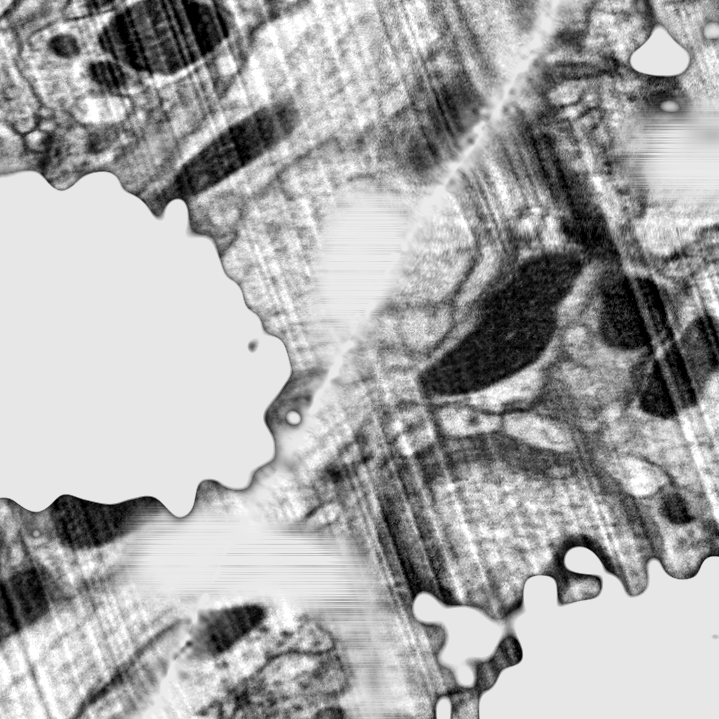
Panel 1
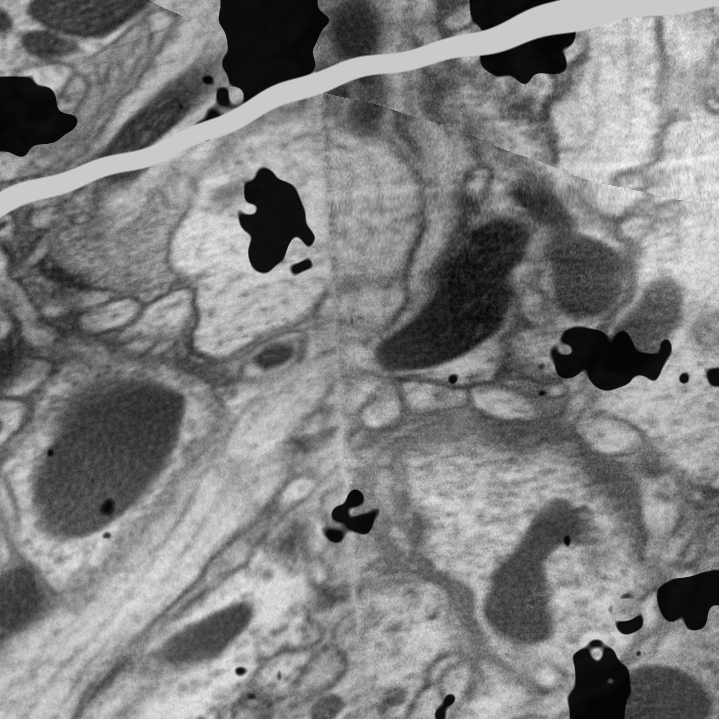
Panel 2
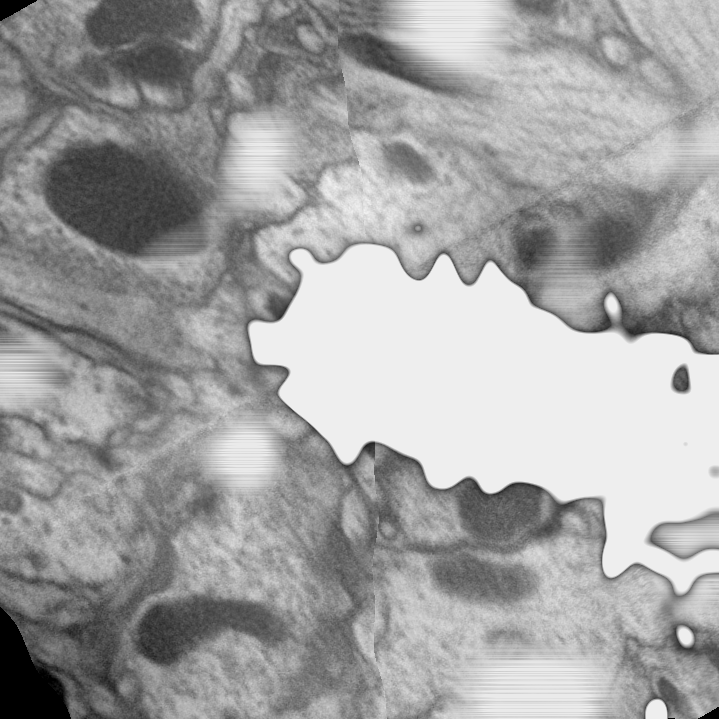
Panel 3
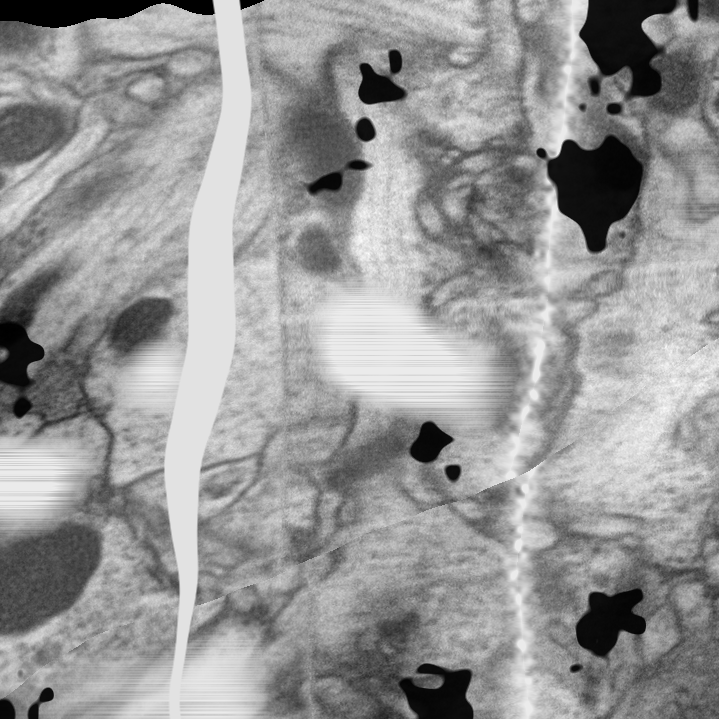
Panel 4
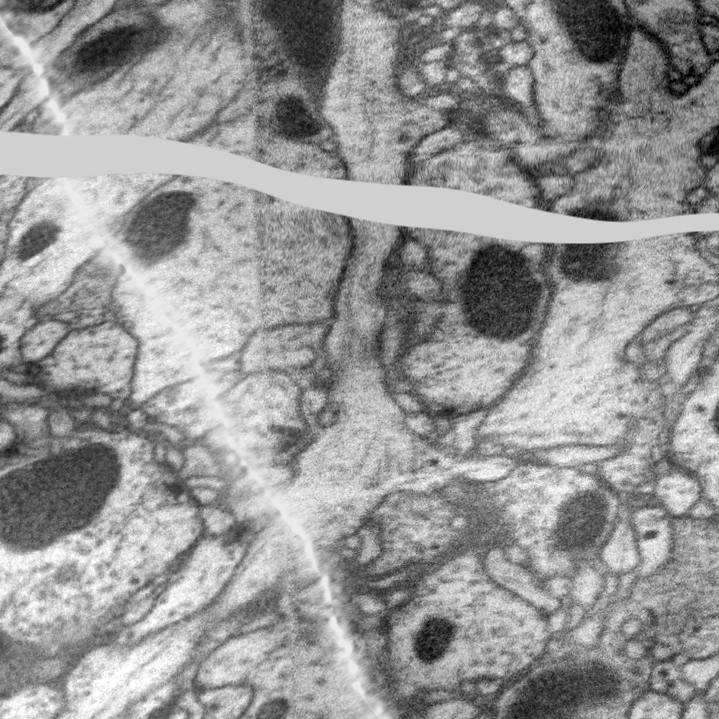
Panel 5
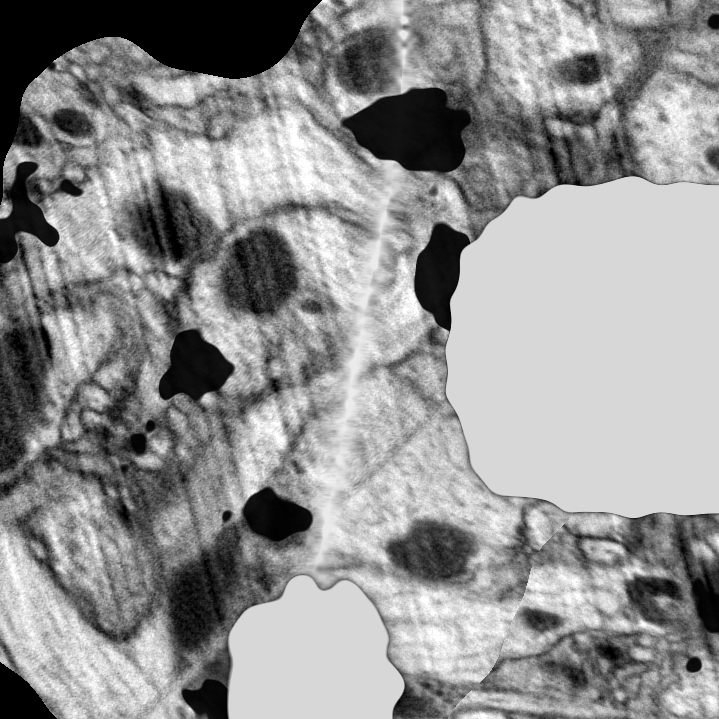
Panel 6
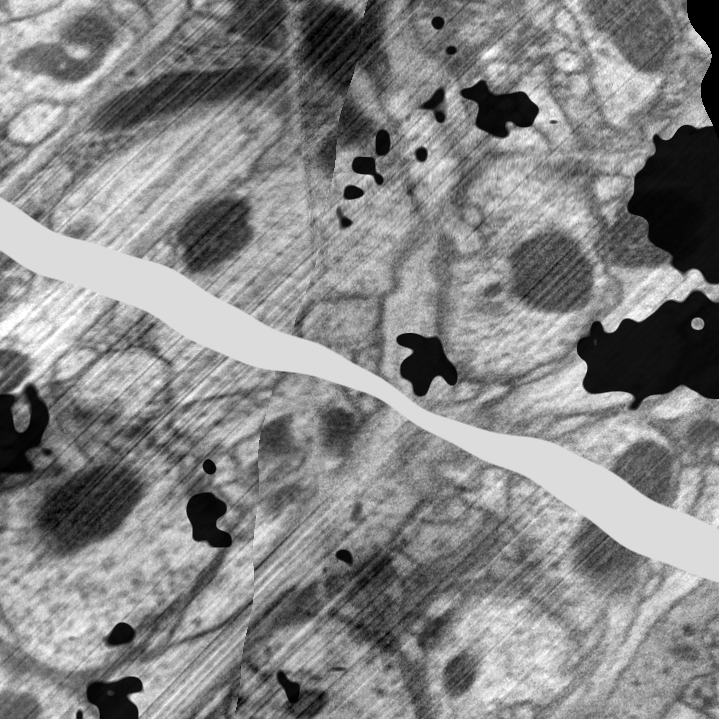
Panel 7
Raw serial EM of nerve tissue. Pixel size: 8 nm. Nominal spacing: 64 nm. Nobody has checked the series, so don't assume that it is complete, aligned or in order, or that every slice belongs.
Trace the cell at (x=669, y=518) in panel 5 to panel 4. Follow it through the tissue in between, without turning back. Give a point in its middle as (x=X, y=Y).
(x=691, y=600)

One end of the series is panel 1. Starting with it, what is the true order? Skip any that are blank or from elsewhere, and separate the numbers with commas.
1, 2, 3, 4, 5, 6, 7

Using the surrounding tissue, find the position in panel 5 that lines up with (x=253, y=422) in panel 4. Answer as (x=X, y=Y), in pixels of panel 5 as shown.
(x=230, y=317)

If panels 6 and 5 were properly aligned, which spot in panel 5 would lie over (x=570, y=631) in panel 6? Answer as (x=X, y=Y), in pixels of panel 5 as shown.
(x=5, y=260)

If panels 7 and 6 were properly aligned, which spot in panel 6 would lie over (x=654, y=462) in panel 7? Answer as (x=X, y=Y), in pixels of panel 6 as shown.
(x=351, y=66)

